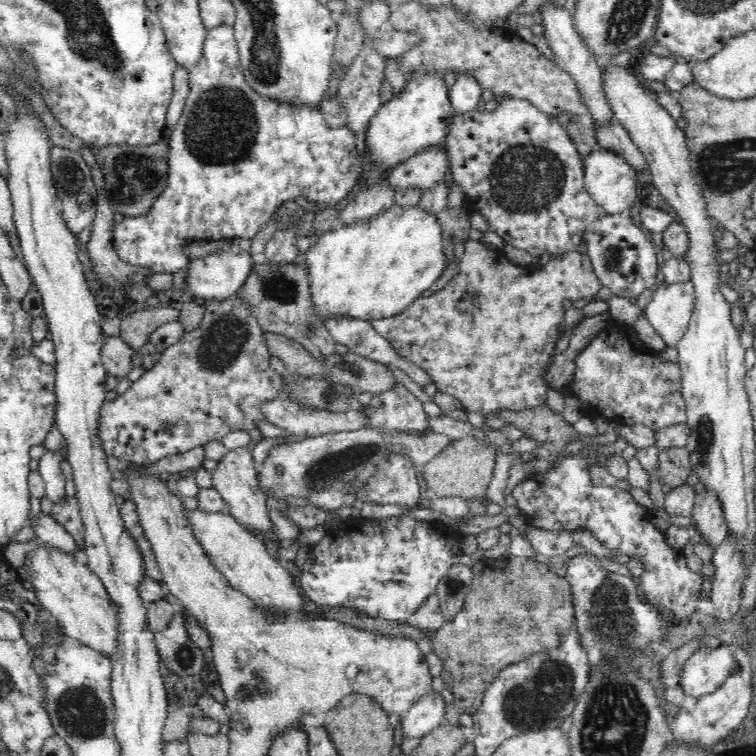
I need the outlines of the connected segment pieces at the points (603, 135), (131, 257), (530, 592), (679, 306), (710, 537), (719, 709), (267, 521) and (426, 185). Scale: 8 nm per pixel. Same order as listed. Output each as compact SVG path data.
M613 121L612 124L606 124L606 126L597 126L597 124L595 126L596 133L598 133L598 143L604 149L614 151L637 172L650 171L645 156L640 152L622 124Z
M216 26L208 30L206 42L204 42L204 54L202 60L198 62L198 66L194 70L190 70L189 74L189 95L186 98L186 104L183 114L180 116L178 123L169 138L170 152L168 152L168 184L166 190L163 190L162 196L156 200L156 204L152 206L152 210L148 214L140 216L126 217L123 222L114 225L111 230L111 243L120 259L125 260L132 266L143 266L153 272L168 272L174 274L179 270L186 269L190 259L183 253L183 248L194 241L228 241L235 238L253 238L257 232L265 228L276 214L276 208L286 202L286 200L296 200L300 196L304 196L306 200L316 204L328 204L334 207L342 198L346 198L354 186L358 184L358 180L362 178L362 174L366 172L366 160L364 154L360 150L356 150L354 142L356 142L356 131L350 127L334 128L326 123L320 108L291 108L287 104L277 104L273 100L262 98L254 91L244 77L239 48L235 39L233 26Z
M509 554L498 558L497 560L479 559L473 561L470 564L470 568L473 571L474 578L470 592L465 596L465 601L462 610L452 618L450 622L446 622L442 628L434 631L432 636L432 648L442 659L444 659L444 670L441 672L442 680L446 689L450 690L454 696L454 712L458 715L467 712L468 714L474 714L479 710L481 702L483 700L484 693L488 687L488 684L494 680L495 676L507 666L512 663L520 662L522 659L528 658L531 654L544 650L546 647L557 647L561 641L562 635L574 628L574 603L571 596L570 583L566 577L556 575L552 570L549 570L549 566L542 564L542 562L536 562L534 559L526 559L522 557L514 557Z
M676 282L676 284L662 283L653 289L652 300L645 307L646 318L653 328L660 334L666 346L675 346L686 334L694 310L695 290L693 282Z
M703 490L697 494L692 518L694 525L706 535L703 540L716 548L729 535L728 519L720 496L713 490Z
M741 671L732 674L721 688L709 695L697 699L697 705L691 710L680 710L676 716L669 718L670 730L674 739L682 743L698 743L700 747L710 748L714 742L724 738L730 730L734 730L749 712L752 702L752 683L747 684L741 677Z
M237 448L229 451L220 460L218 467L212 472L213 488L223 497L226 512L232 515L243 527L258 532L266 542L269 554L276 557L282 550L282 537L276 531L276 525L269 515L266 500L268 498L259 484L252 450Z
M443 144L426 147L402 161L384 177L384 182L396 186L398 192L410 187L430 190L448 177L448 151Z

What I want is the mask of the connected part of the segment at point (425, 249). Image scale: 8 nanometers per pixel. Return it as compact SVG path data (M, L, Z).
M395 204L388 207L385 211L378 214L373 214L364 222L354 222L354 224L340 225L334 224L333 228L320 235L318 242L308 250L306 254L306 261L308 261L308 276L310 280L310 293L312 293L312 305L314 305L314 311L322 317L324 320L328 315L350 315L356 318L362 318L364 320L373 321L374 319L388 318L395 314L400 314L403 310L406 310L418 296L424 294L424 290L428 290L444 272L446 268L446 242L444 240L444 231L442 231L441 222L434 213L426 211L424 207L420 207L420 204L405 207L404 205Z

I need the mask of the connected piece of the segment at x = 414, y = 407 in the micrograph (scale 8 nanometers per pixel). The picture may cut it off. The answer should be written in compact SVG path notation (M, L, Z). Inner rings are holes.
M402 383L392 385L388 390L373 395L368 405L362 407L371 416L368 428L384 428L401 432L422 432L428 430L429 416L422 409L422 402Z

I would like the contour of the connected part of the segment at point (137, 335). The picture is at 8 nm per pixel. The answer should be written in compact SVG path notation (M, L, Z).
M171 307L135 310L120 317L120 334L135 352L150 342L150 334L162 324L180 318L180 311Z

